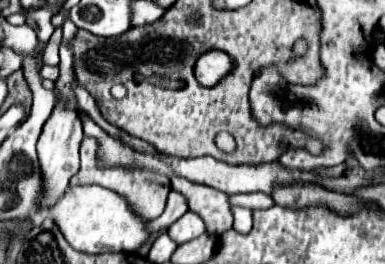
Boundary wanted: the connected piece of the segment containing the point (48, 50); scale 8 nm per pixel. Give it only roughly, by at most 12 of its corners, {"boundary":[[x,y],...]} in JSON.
{"boundary":[[56,27],[42,51],[46,65],[59,64],[62,27]]}

